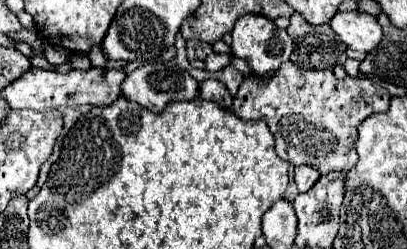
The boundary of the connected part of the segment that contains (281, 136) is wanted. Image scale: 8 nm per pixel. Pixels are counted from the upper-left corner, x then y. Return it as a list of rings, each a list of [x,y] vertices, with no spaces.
[[[292,61],[284,63],[272,79],[246,77],[234,97],[236,117],[266,119],[276,137],[276,153],[290,165],[310,165],[316,171],[348,171],[356,165],[356,127],[372,113],[386,113],[390,93],[374,85],[368,77],[336,79],[332,71],[304,71]]]

